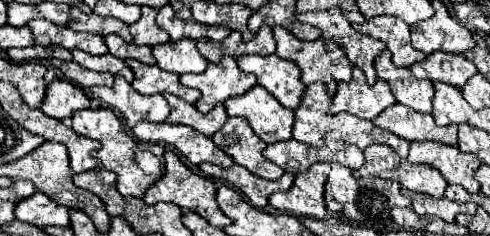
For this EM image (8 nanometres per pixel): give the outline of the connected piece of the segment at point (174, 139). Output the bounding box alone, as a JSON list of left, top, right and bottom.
[133,122,233,168]

